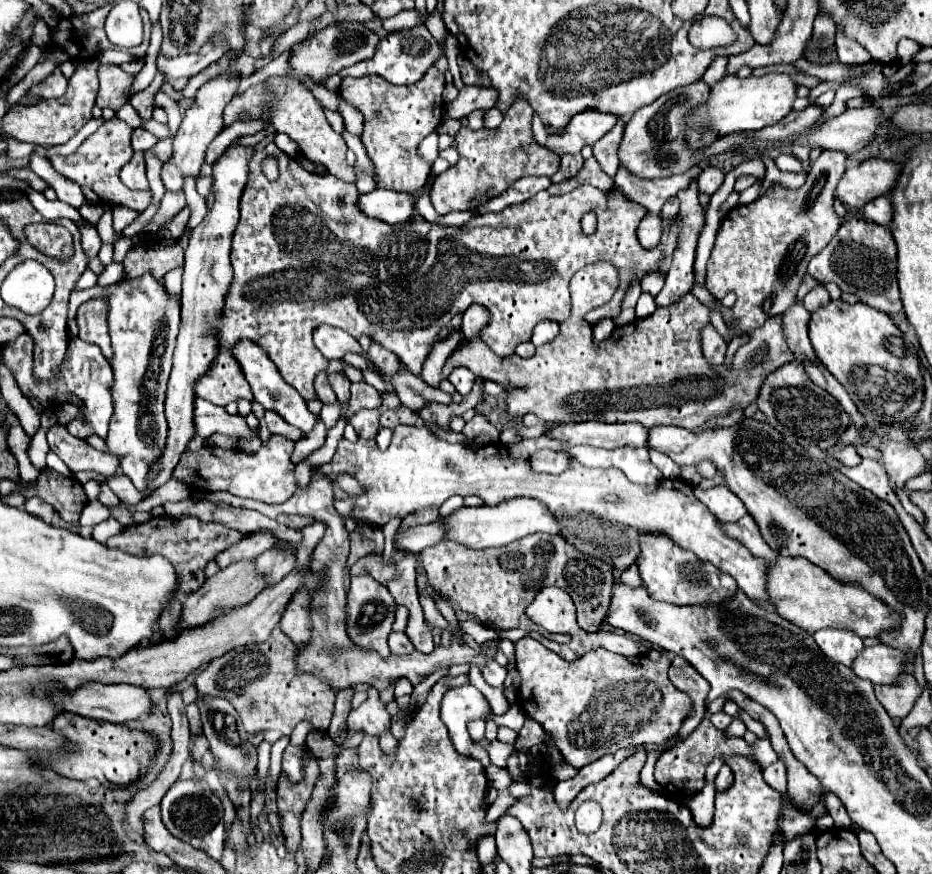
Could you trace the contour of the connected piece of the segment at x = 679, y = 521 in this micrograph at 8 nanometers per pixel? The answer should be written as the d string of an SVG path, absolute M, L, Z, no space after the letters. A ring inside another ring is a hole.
M395 426L393 428L393 440L387 450L381 450L375 440L357 440L355 444L341 438L337 452L329 464L323 466L313 466L311 472L325 474L331 482L335 482L335 476L341 472L347 472L351 476L357 476L359 482L365 486L365 494L359 498L349 498L347 494L335 494L337 500L351 500L353 502L353 512L345 516L345 520L355 520L355 522L365 522L371 526L385 526L391 516L401 516L405 518L407 514L427 508L427 506L441 506L449 496L469 496L475 494L479 496L487 506L497 506L499 502L511 500L511 498L535 498L541 504L547 506L547 510L555 516L555 520L561 526L561 536L575 548L579 548L585 556L595 556L603 562L607 562L615 572L629 568L637 558L639 558L639 534L667 534L677 546L683 550L693 552L705 562L715 564L721 572L729 574L735 578L739 590L743 590L751 600L757 602L767 602L767 590L765 590L765 572L769 562L763 558L755 558L743 544L739 544L733 538L727 538L721 528L719 520L707 510L703 502L693 494L693 486L685 480L661 480L659 484L653 486L641 486L633 484L619 468L587 468L575 458L569 458L569 466L565 472L559 476L553 474L541 474L535 472L529 464L529 460L521 458L511 458L505 446L501 444L489 444L479 450L471 450L471 446L455 446L439 440L427 426ZM607 496L617 496L617 502L607 502Z

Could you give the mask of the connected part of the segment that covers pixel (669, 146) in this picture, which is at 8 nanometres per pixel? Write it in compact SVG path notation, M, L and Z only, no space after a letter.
M699 80L679 90L671 90L657 98L651 106L643 106L641 110L637 110L629 120L623 140L617 148L619 166L645 180L667 178L671 174L683 174L685 170L689 170L693 164L687 162L687 146L683 146L685 130L683 126L679 126L679 118L683 118L683 114L691 110L691 102L703 102L703 98L707 98L707 90L709 86Z

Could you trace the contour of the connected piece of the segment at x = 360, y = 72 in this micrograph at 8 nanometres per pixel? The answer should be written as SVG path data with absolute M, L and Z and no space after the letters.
M417 26L413 30L387 34L383 38L383 42L379 44L379 52L375 54L375 58L371 58L367 62L359 62L359 64L349 66L349 68L343 68L339 72L339 76L341 78L347 78L347 76L361 78L361 76L367 76L367 74L379 74L385 80L389 80L391 84L415 84L415 82L419 82L427 74L427 70L443 54L445 52L443 52L441 44L431 36L431 32L425 26Z

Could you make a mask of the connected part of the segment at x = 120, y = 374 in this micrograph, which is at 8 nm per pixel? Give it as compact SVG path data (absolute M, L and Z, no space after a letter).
M153 274L139 278L125 278L105 288L89 288L71 294L69 320L75 318L77 306L83 300L103 298L107 302L107 324L111 336L111 368L115 374L113 402L115 414L107 436L107 448L121 458L121 472L127 474L135 488L145 492L149 488L149 466L157 462L167 442L167 418L165 418L165 392L171 372L171 356L181 322L181 298L167 292L163 280Z

